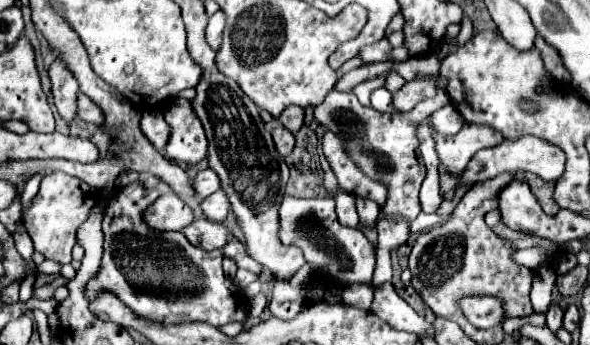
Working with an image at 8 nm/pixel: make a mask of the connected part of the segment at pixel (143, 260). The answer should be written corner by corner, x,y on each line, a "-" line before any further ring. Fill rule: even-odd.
137,179
123,189
119,189
113,199
105,205
103,213
103,259
99,273
87,283
87,299
91,301
99,291
111,291
115,293
127,307
131,307
137,315
143,315
147,319
159,321
159,323
185,323
185,321
205,321
211,323
213,327
233,323
233,321
243,321
243,311
237,301
237,285
233,279
229,279
223,273
221,261
223,253
219,249
215,251
203,251
195,245
191,245
183,233
159,233
153,231
141,221
141,213
145,207
149,207
155,201
155,191
153,195
145,189
145,185

